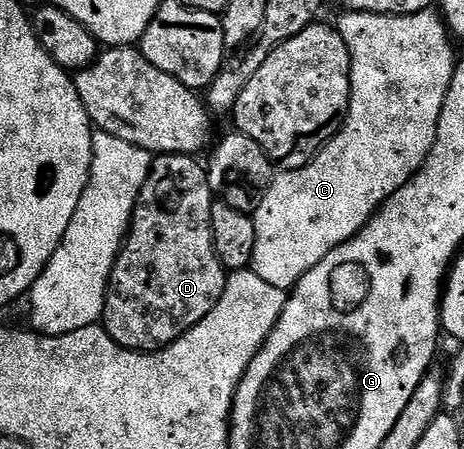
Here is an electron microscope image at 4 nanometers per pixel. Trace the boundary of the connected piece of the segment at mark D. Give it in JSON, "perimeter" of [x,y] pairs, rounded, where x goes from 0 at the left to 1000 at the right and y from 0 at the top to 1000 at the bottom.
{"perimeter":[[[403,343],[345,345],[321,376],[287,468],[278,521],[269,528],[269,546],[235,617],[222,702],[231,742],[276,780],[328,784],[366,771],[412,731],[420,731],[420,722],[435,717],[446,695],[472,677],[472,659],[481,659],[489,604],[463,561],[455,508],[455,463],[463,434],[450,414],[444,372],[435,363],[431,370],[425,359],[422,350]]]}

